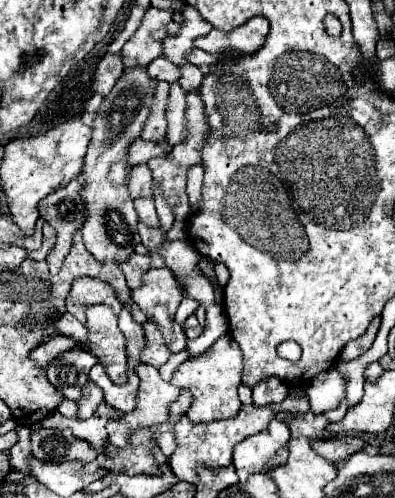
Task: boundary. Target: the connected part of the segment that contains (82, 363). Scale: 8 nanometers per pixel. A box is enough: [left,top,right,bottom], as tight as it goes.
[48,346,96,400]

